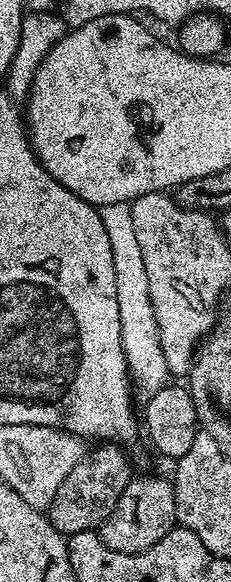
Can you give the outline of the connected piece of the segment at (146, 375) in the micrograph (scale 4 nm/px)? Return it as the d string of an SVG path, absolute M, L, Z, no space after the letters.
M110 203L99 206L102 227L110 238L110 255L114 255L114 279L118 283L118 311L122 323L122 347L126 355L129 374L134 382L134 389L141 398L154 396L164 385L169 384L170 374L166 367L166 355L162 355L162 343L158 339L158 323L154 319L154 307L150 303L150 283L146 279L146 263L142 260L142 251L134 232L134 215L131 204Z

